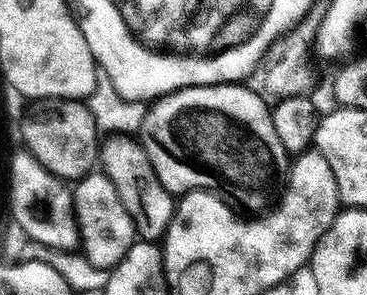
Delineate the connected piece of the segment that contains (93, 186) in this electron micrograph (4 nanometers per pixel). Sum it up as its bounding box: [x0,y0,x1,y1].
[72,172,136,271]

